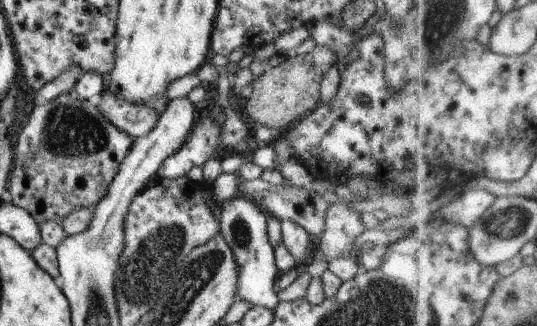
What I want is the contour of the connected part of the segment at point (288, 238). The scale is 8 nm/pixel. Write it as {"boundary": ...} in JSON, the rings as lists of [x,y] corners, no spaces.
{"boundary":[[[291,220],[280,221],[283,246],[293,257],[295,267],[304,269],[305,265],[314,256],[315,243],[306,230],[293,224]]]}

